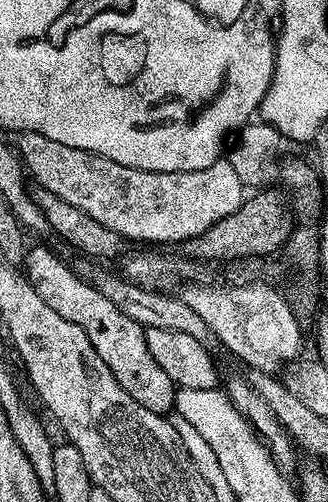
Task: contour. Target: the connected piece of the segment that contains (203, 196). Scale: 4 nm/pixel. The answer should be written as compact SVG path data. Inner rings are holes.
M23 132L19 136L18 150L20 162L24 170L41 187L50 189L50 193L58 193L62 201L70 201L82 213L94 217L94 221L106 225L106 229L114 229L125 241L137 239L140 243L173 243L179 245L188 239L206 233L224 217L230 217L234 209L238 209L246 198L246 188L239 180L234 167L227 158L221 157L214 165L201 171L190 173L150 173L130 169L126 165L118 165L118 161L110 161L101 155L95 155L82 149L70 149L70 145L61 145L59 141L50 141L50 137L42 137L42 133Z

